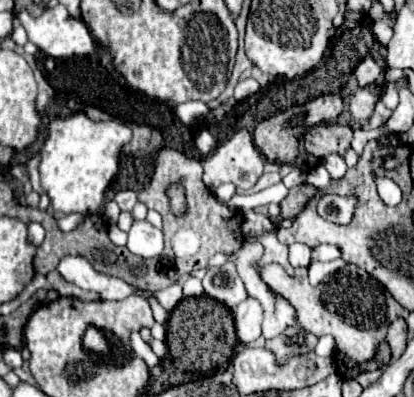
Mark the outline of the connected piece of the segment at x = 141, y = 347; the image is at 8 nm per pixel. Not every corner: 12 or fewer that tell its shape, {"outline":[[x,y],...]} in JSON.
{"outline":[[137,332],[131,336],[133,350],[149,368],[161,362]]}

